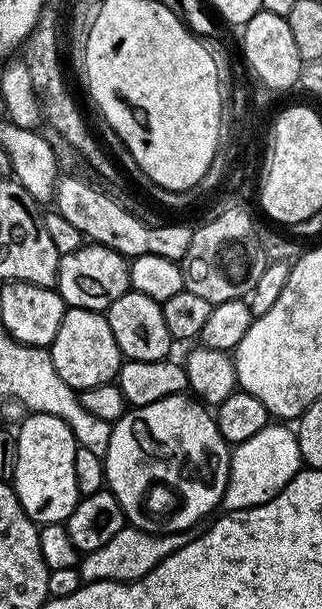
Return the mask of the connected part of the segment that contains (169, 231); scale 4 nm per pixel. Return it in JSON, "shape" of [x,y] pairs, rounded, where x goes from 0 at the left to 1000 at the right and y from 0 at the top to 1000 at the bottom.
{"shape":[[[199,289],[174,300],[168,345],[171,350],[205,355],[205,361],[217,361],[217,368],[230,368],[230,374],[242,374],[242,381],[255,381],[264,392],[283,394],[304,404],[339,404],[342,409],[360,411],[401,427],[429,420],[475,417],[478,420],[516,420],[516,427],[568,432],[578,414],[590,407],[599,379],[593,369],[568,371],[559,365],[534,365],[525,371],[457,371],[441,360],[419,358],[391,340],[370,338],[342,320],[320,319],[311,312],[295,312],[280,300],[258,299],[248,292]]]}

